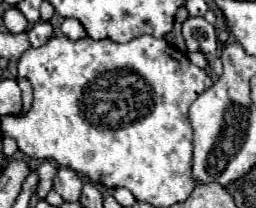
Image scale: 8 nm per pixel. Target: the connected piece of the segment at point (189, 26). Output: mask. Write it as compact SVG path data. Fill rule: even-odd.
M190 17L182 25L182 35L190 53L200 51L204 55L216 53L216 31L204 17Z

